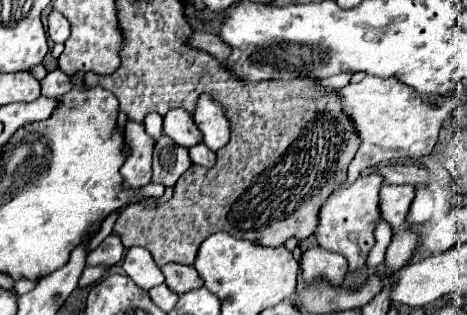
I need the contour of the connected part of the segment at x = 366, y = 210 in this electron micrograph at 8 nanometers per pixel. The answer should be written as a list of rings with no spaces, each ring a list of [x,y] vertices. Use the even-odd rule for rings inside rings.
[[[372,173],[368,177],[360,177],[354,185],[348,189],[338,189],[328,197],[328,201],[320,209],[320,223],[318,223],[318,243],[320,247],[340,253],[348,261],[350,271],[358,271],[366,265],[368,253],[372,245],[376,243],[374,229],[382,219],[380,213],[380,187],[384,185],[384,179],[378,173]]]

